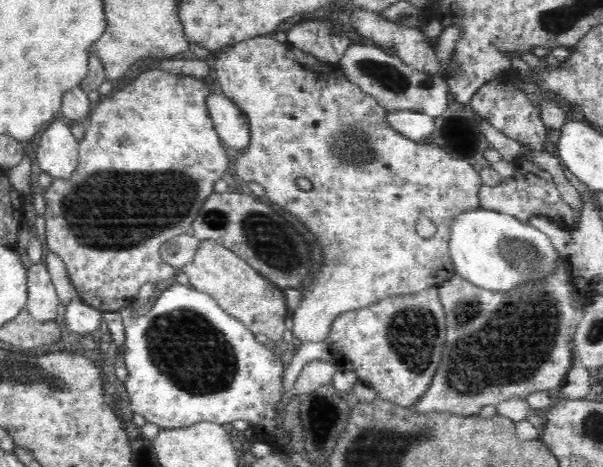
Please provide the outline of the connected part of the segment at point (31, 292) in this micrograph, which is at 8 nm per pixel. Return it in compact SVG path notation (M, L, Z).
M36 263L27 269L27 279L26 310L37 321L53 321L57 317L60 301L45 263Z

